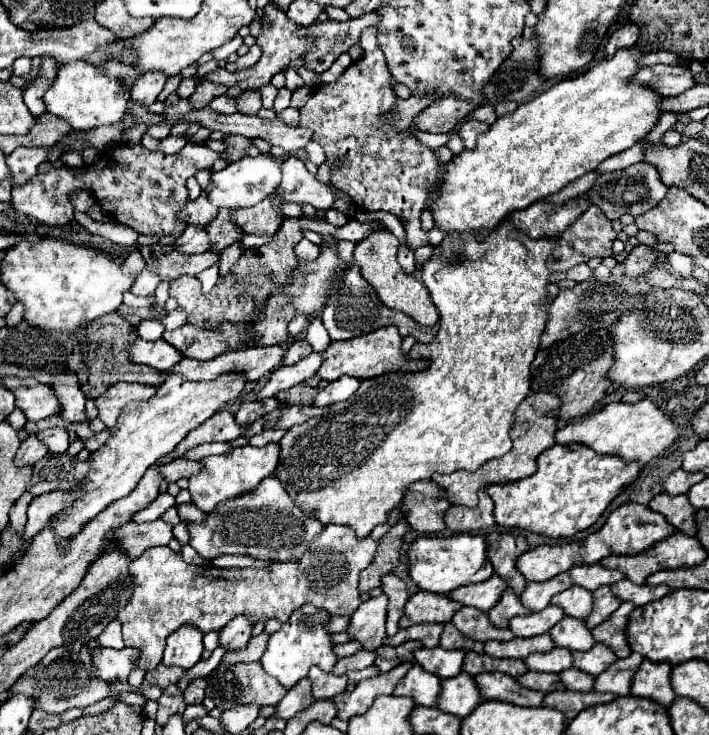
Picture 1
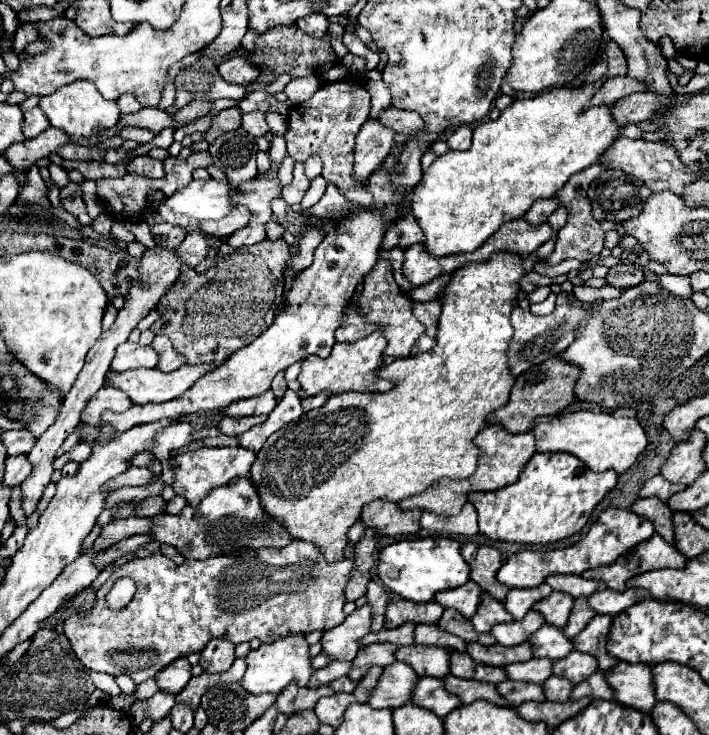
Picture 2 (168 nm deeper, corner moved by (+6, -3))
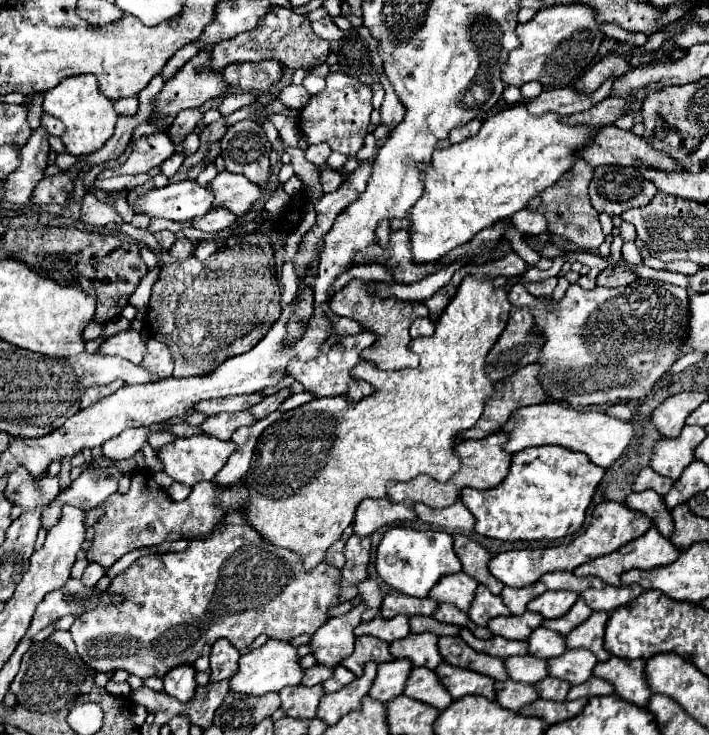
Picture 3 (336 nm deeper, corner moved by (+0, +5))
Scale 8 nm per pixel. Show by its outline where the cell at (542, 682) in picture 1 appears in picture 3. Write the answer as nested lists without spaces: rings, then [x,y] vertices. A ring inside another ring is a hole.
[[[506,680],[506,682],[496,682],[496,702],[512,712],[518,712],[522,706],[532,704],[534,700],[538,700],[538,692],[534,690],[532,684],[522,684],[522,682],[514,682],[514,680]]]

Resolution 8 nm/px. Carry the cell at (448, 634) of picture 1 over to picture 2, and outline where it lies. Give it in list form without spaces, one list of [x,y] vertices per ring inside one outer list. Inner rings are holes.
[[[418,624],[414,630],[414,640],[416,644],[426,644],[426,646],[440,646],[442,648],[454,648],[458,652],[466,650],[466,642],[462,642],[462,638],[452,636],[444,630],[440,630],[438,626],[428,626],[428,624]]]

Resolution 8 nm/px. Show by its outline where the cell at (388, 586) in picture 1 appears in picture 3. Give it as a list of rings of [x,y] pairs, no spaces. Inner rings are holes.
[[[366,578],[358,588],[360,588],[360,596],[362,596],[364,604],[368,606],[366,612],[362,614],[362,620],[370,622],[372,618],[376,618],[380,614],[380,606],[382,606],[382,600],[384,600],[382,590],[380,590],[378,582],[372,580],[372,578]]]

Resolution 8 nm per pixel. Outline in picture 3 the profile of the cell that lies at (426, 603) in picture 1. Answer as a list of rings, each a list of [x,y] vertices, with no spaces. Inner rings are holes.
[[[390,592],[382,602],[382,616],[384,618],[394,618],[402,612],[408,614],[408,616],[414,616],[414,614],[432,616],[436,608],[438,608],[438,604],[432,598],[422,598],[420,600],[420,598],[406,596],[402,592]]]

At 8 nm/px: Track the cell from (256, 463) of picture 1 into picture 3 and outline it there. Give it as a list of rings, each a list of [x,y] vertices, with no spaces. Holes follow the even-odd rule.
[[[202,434],[202,436],[190,436],[190,438],[176,438],[172,444],[166,444],[158,450],[158,456],[164,464],[164,472],[168,476],[172,476],[176,482],[186,484],[186,486],[194,486],[198,482],[206,482],[212,480],[222,466],[226,464],[226,460],[230,458],[230,454],[236,450],[236,444],[232,440],[222,442],[214,436]]]

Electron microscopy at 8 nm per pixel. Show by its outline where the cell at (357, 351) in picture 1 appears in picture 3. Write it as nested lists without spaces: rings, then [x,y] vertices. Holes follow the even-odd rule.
[[[360,332],[356,336],[334,336],[334,338],[328,338],[326,344],[322,346],[318,358],[314,360],[308,360],[308,362],[302,362],[300,358],[294,358],[290,362],[290,366],[286,368],[288,374],[292,374],[300,384],[304,384],[304,388],[314,394],[316,398],[322,398],[322,396],[336,396],[336,394],[346,394],[350,400],[360,400],[362,396],[368,396],[374,392],[374,388],[368,384],[368,382],[362,382],[362,380],[356,380],[352,378],[350,370],[360,362],[360,354],[362,350],[370,348],[372,344],[376,342],[376,334],[374,332]]]

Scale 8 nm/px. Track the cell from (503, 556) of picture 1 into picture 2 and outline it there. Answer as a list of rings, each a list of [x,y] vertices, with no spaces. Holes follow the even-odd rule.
[[[466,542],[460,548],[462,558],[470,568],[470,580],[474,580],[484,592],[488,592],[498,602],[504,602],[508,588],[496,582],[496,572],[502,566],[502,556],[492,546],[478,546],[474,542]]]

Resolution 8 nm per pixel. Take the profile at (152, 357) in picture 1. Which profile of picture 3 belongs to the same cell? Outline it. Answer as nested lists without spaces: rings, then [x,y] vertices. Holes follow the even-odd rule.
[[[134,320],[132,330],[120,332],[120,334],[104,340],[100,346],[100,352],[112,354],[112,356],[116,354],[116,356],[122,356],[134,364],[140,364],[146,354],[146,342],[140,336],[140,328],[142,328],[142,322]]]

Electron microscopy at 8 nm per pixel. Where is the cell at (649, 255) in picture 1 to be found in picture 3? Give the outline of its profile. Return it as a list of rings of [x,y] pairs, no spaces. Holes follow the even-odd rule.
[[[614,264],[612,268],[606,268],[600,272],[600,276],[596,278],[596,284],[614,288],[614,286],[628,286],[634,280],[638,280],[638,276],[630,268],[624,268],[622,264]]]

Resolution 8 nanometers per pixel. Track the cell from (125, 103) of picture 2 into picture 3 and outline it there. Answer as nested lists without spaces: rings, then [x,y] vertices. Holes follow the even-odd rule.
[[[136,96],[118,98],[118,100],[114,100],[114,108],[116,108],[118,114],[128,114],[128,116],[132,116],[132,114],[136,114],[134,110],[138,110],[138,98],[136,98]]]

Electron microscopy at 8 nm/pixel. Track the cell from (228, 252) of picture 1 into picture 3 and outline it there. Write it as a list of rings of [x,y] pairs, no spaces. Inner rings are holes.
[[[220,172],[208,188],[214,192],[214,208],[224,207],[237,216],[244,215],[260,200],[260,186],[242,174]]]

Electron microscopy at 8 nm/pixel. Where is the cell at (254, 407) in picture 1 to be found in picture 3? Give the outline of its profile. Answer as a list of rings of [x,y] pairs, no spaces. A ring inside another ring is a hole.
[[[242,410],[242,412],[234,412],[234,414],[210,416],[210,418],[206,418],[206,422],[200,428],[206,434],[212,434],[216,438],[230,440],[234,430],[238,430],[240,426],[252,426],[254,422],[256,422],[256,418],[252,416],[252,412],[250,410]]]

